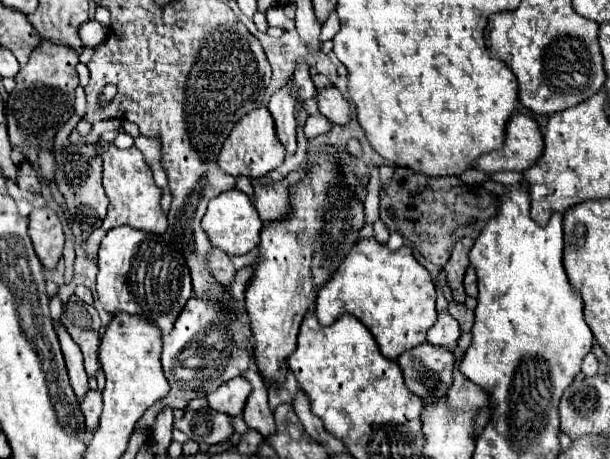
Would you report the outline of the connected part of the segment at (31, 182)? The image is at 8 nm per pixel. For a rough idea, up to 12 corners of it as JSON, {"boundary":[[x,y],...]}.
{"boundary":[[29,161],[19,165],[17,185],[39,191],[39,175]]}

